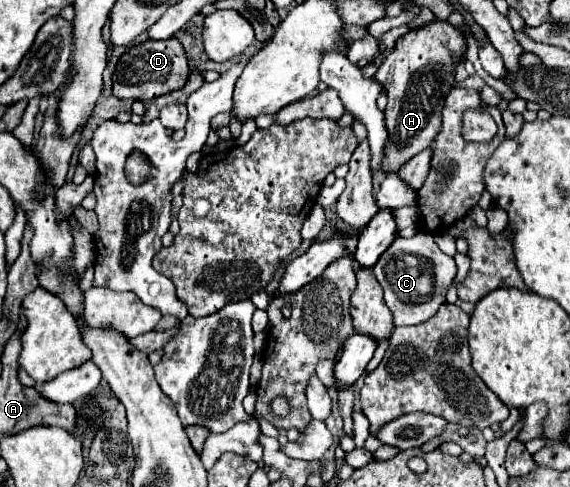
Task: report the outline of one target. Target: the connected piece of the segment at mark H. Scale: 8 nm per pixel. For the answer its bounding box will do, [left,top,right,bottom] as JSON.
[375,21,465,173]

